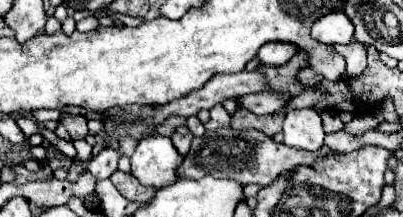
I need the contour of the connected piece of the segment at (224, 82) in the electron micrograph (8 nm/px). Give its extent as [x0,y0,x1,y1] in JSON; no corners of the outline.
[154,70,266,126]

